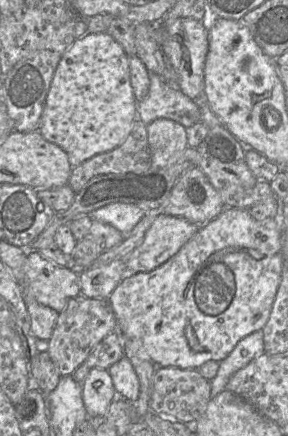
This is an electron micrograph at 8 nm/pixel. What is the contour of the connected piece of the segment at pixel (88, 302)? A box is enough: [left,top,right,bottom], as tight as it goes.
[48,295,117,376]

